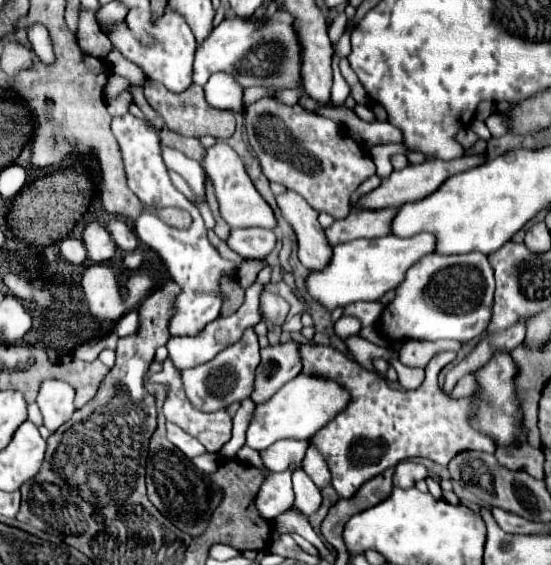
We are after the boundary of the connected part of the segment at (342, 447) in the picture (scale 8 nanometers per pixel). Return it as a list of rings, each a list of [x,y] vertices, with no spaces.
[[[311,342],[301,344],[301,360],[305,374],[331,378],[351,394],[345,412],[341,412],[311,440],[311,444],[327,458],[333,474],[331,482],[341,498],[351,498],[367,480],[407,458],[429,458],[447,466],[453,456],[465,450],[493,454],[497,448],[489,436],[475,432],[469,424],[473,398],[451,400],[437,384],[441,368],[455,360],[455,352],[439,352],[433,356],[425,368],[425,382],[417,390],[393,390],[385,378],[365,370],[331,346],[317,346]]]

